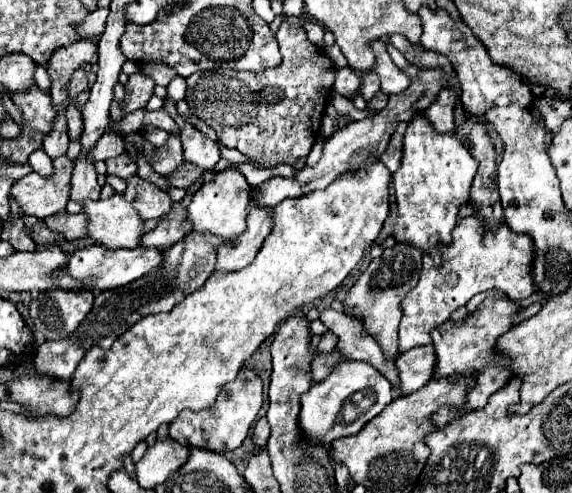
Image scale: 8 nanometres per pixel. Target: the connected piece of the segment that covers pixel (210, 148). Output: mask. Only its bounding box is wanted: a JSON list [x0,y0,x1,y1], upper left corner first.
[163,102,219,170]

